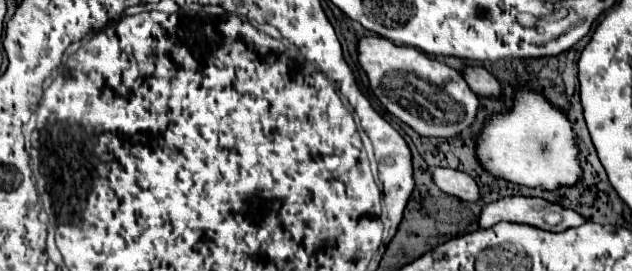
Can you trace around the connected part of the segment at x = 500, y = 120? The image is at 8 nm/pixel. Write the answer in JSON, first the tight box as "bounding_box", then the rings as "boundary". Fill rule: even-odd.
{"bounding_box":[478,91,578,189],"boundary":[[[518,91],[510,113],[494,115],[480,133],[478,157],[496,177],[526,187],[556,189],[578,179],[578,149],[572,125],[564,113],[554,109],[542,95]]]}

